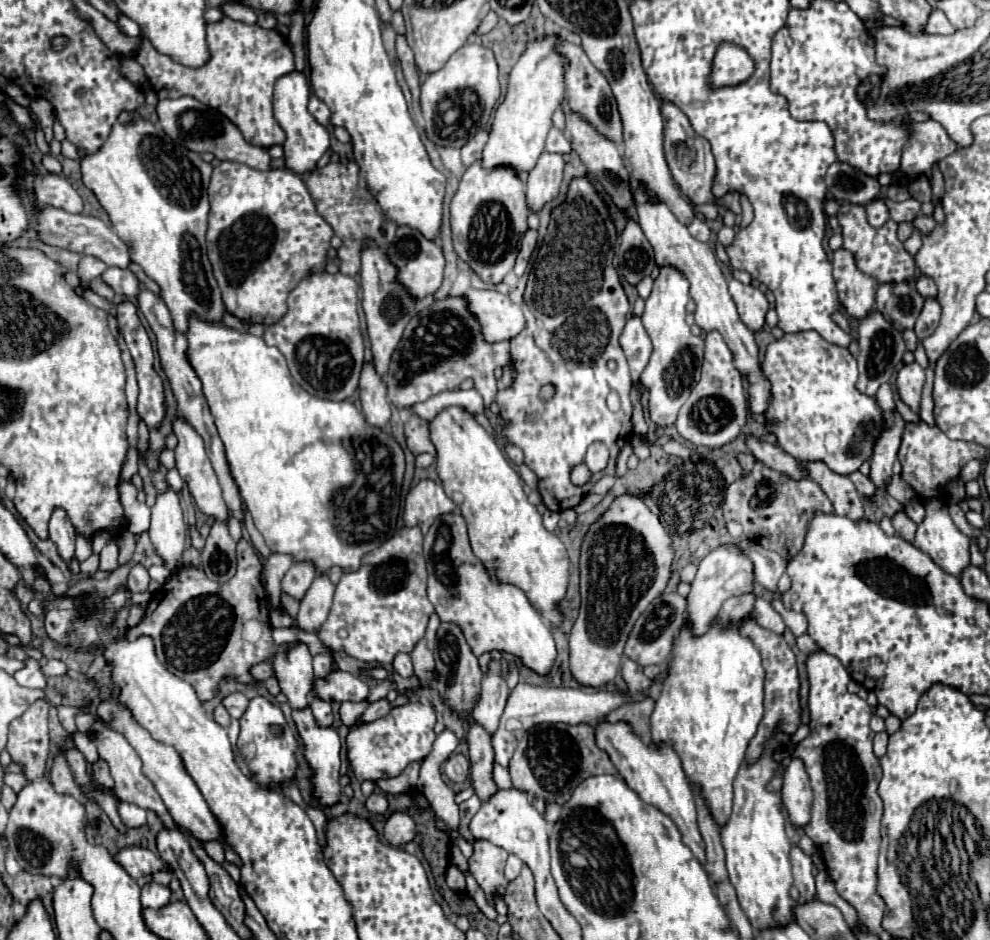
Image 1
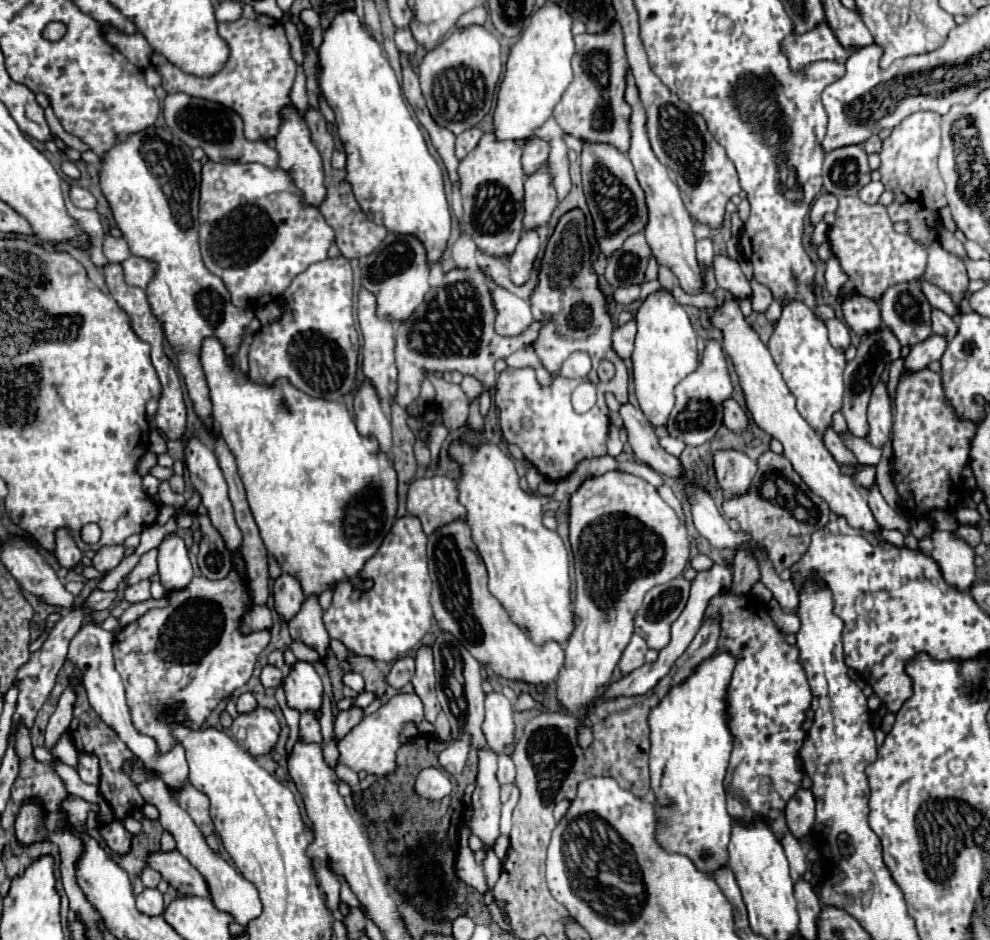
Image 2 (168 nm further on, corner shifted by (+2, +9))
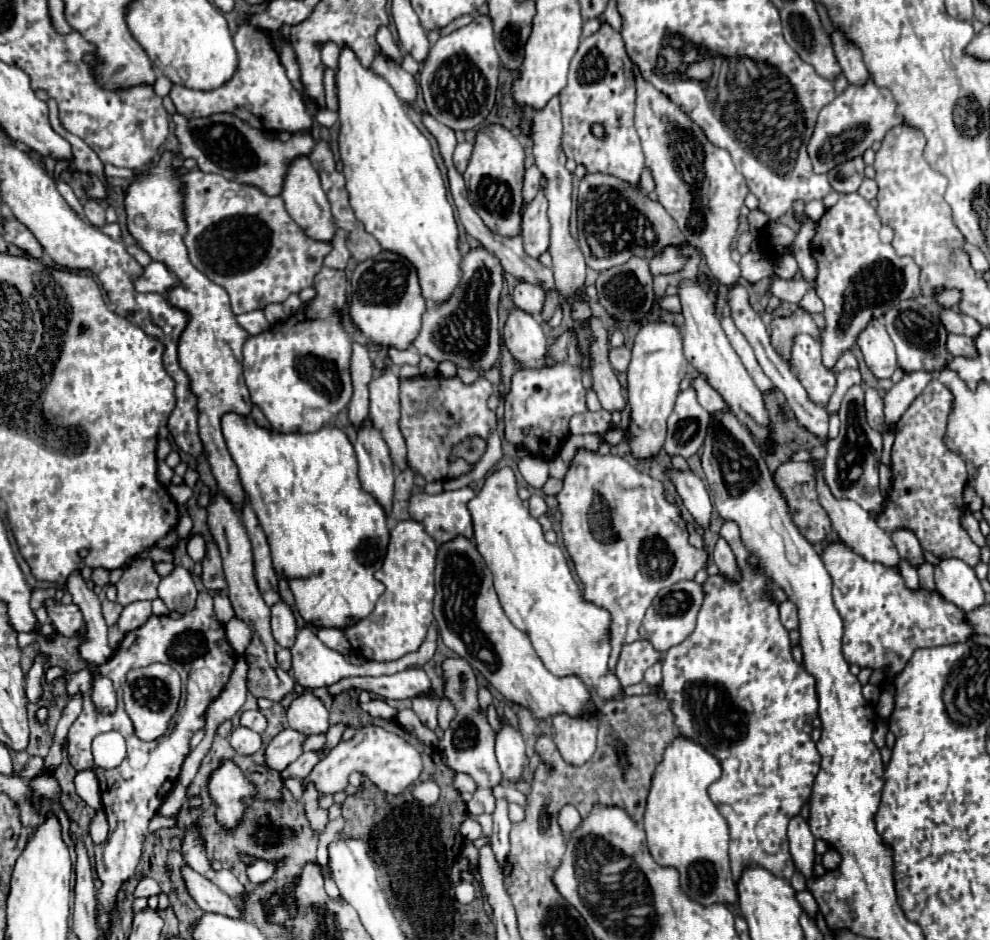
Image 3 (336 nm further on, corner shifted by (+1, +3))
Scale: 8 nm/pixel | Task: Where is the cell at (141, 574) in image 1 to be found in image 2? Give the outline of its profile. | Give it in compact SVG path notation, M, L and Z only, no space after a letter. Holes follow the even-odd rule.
M143 579L143 581L139 581L137 585L131 585L129 589L125 589L125 599L129 601L129 603L139 603L139 601L145 601L145 599L149 599L151 597L151 593L149 593L149 579Z

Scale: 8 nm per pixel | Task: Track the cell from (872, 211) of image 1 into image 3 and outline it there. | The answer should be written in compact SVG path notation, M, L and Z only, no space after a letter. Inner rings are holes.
M864 177L864 181L862 181L862 185L860 185L860 189L858 189L858 193L864 197L864 199L874 199L876 197L876 193L878 193L878 187L876 187L876 181L874 179L868 179L868 177Z

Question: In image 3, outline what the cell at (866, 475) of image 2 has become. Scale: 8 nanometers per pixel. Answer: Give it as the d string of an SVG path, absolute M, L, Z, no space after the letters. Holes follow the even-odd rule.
M864 385L850 387L842 399L840 411L840 433L836 439L826 443L828 455L824 461L824 481L832 495L838 499L852 499L860 503L864 511L880 513L884 509L884 497L878 491L878 465L882 453L882 435L866 423L864 415Z

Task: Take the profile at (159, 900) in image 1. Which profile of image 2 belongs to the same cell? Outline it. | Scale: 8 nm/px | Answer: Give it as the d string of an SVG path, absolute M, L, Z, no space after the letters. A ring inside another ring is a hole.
M143 889L143 893L137 895L137 909L147 915L161 915L165 909L161 891L159 889Z

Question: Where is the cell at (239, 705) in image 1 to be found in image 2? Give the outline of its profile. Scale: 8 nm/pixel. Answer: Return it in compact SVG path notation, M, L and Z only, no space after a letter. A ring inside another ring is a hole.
M241 693L235 699L235 705L237 705L239 713L247 713L247 711L253 711L257 707L257 701L255 701L255 697L251 693Z

